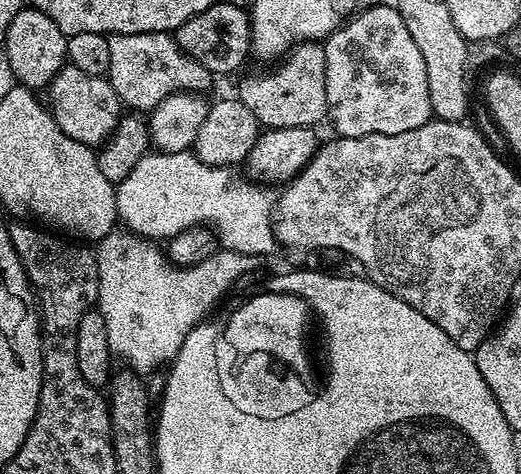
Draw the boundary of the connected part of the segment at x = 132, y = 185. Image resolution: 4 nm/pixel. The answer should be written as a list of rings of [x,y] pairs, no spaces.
[[[151,151],[144,158],[140,158],[140,162],[136,162],[136,167],[132,169],[132,174],[128,174],[128,178],[116,185],[119,221],[134,235],[145,236],[155,242],[165,241],[189,228],[205,226],[213,231],[222,248],[265,258],[276,248],[272,223],[275,197],[272,194],[270,197],[269,187],[258,182],[242,184],[243,177],[233,176],[232,173],[230,168],[217,168],[200,162],[200,158],[195,156],[193,151]]]

